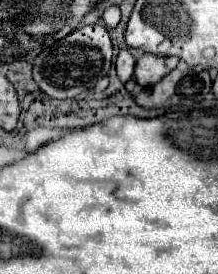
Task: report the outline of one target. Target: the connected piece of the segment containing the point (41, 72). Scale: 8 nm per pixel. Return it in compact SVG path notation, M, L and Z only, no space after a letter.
M104 24L82 26L66 38L54 42L54 46L42 50L32 66L32 76L38 88L50 98L76 98L80 92L90 90L100 78L108 74L112 66L112 40Z

